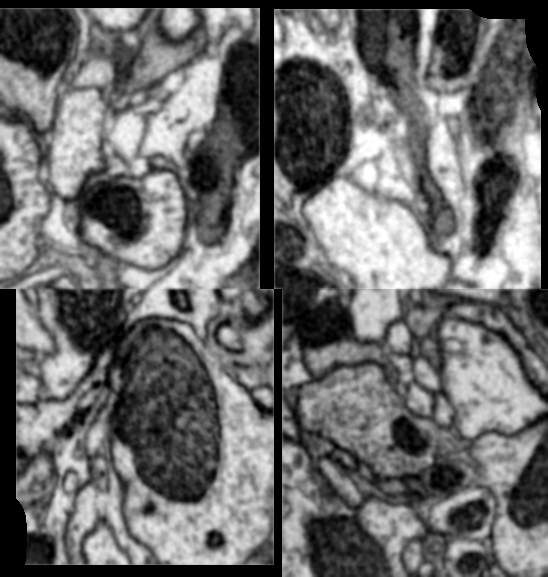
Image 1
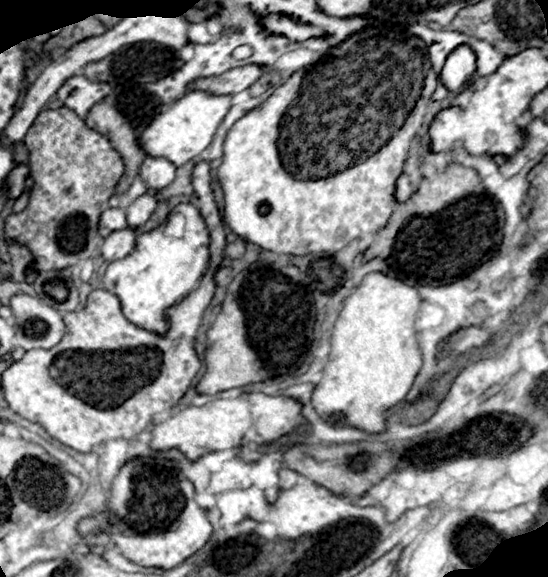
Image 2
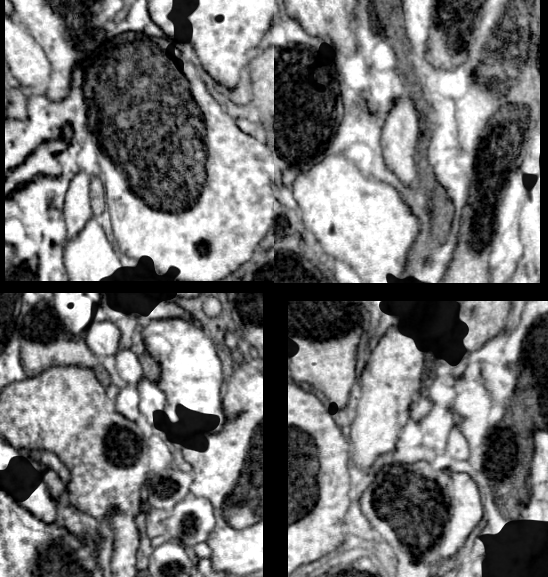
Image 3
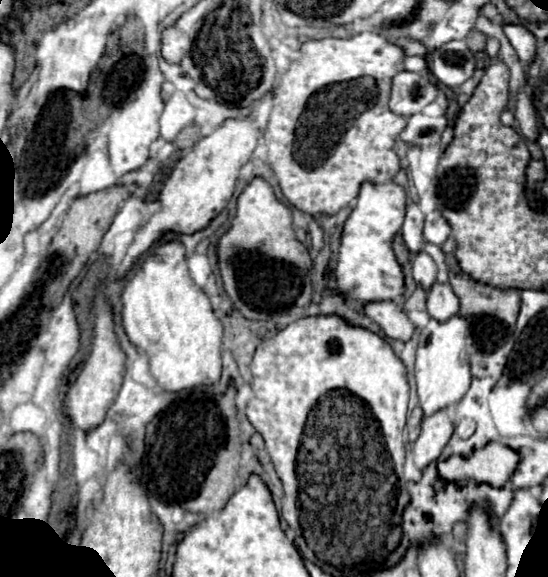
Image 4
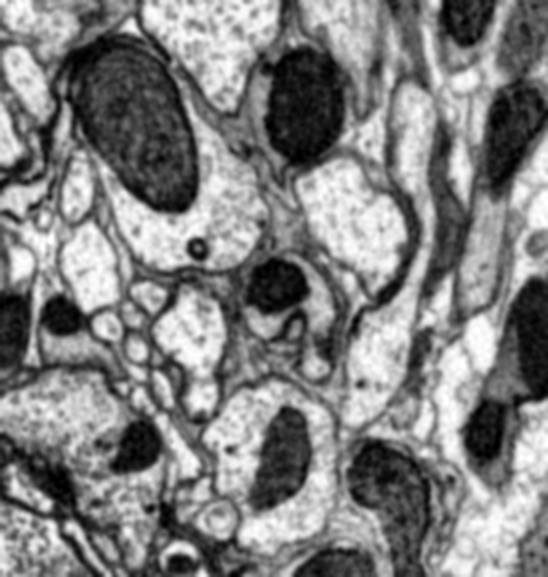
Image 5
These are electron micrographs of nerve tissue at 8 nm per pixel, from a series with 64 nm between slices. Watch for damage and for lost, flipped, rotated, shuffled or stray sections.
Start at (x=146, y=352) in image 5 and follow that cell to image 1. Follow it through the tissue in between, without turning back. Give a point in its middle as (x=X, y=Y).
(x=426, y=375)

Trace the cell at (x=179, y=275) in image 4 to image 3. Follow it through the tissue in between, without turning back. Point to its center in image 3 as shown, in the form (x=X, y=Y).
(x=363, y=222)

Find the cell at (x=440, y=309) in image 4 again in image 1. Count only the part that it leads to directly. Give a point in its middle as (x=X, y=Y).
(x=400, y=338)

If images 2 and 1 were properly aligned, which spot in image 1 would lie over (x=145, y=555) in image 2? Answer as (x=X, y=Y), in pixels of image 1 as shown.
(x=160, y=247)

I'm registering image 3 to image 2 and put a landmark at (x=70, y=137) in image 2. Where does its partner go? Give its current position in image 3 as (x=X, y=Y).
(x=32, y=401)

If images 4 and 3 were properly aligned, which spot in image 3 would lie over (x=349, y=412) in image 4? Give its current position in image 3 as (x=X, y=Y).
(x=166, y=189)

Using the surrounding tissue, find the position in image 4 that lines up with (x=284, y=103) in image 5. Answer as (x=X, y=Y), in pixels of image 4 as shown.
(x=203, y=460)

